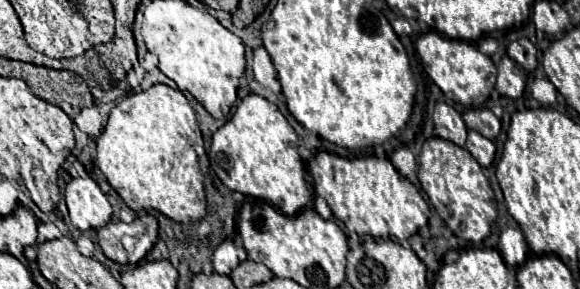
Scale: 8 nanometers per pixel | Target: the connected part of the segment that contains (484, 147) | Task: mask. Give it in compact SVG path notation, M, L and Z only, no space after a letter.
M470 131L468 141L466 141L466 149L472 153L472 157L482 165L482 167L490 167L494 161L494 153L496 147L490 139L486 139L484 135L478 135L478 131Z

